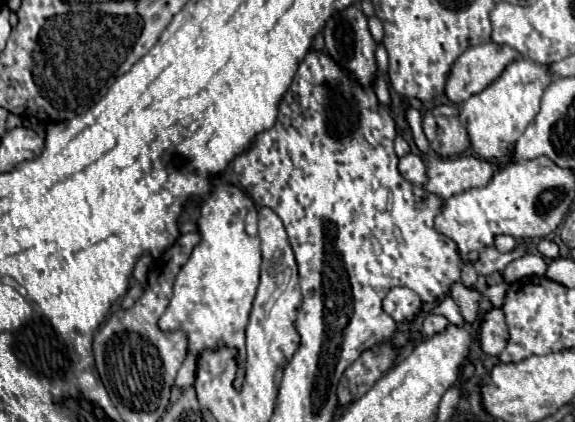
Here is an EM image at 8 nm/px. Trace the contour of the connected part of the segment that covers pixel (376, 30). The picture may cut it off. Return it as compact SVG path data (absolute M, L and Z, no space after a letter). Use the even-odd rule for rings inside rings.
M372 16L368 19L369 30L376 43L381 43L384 37L384 29L382 22L376 17Z

